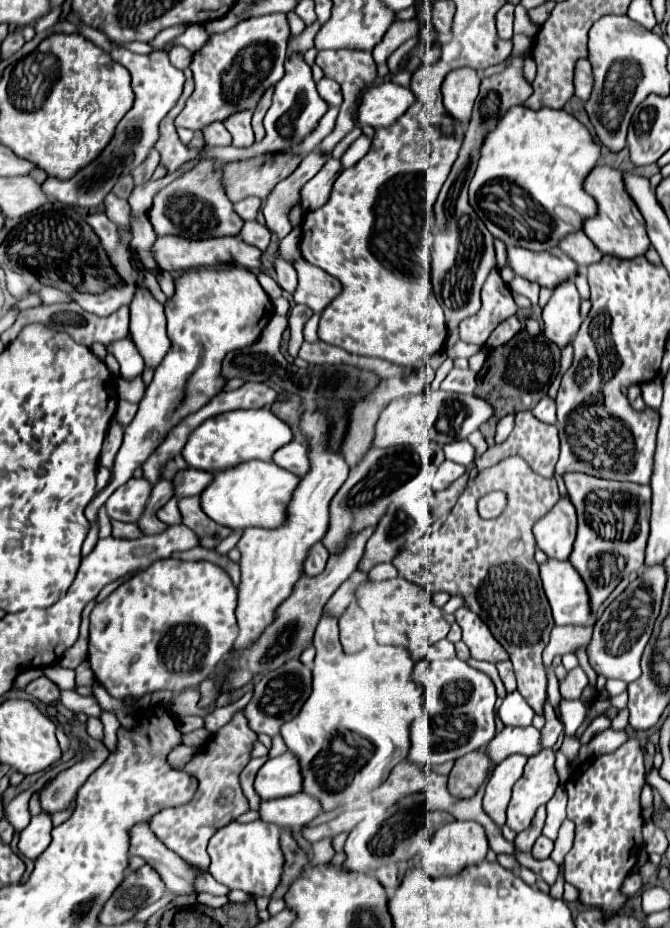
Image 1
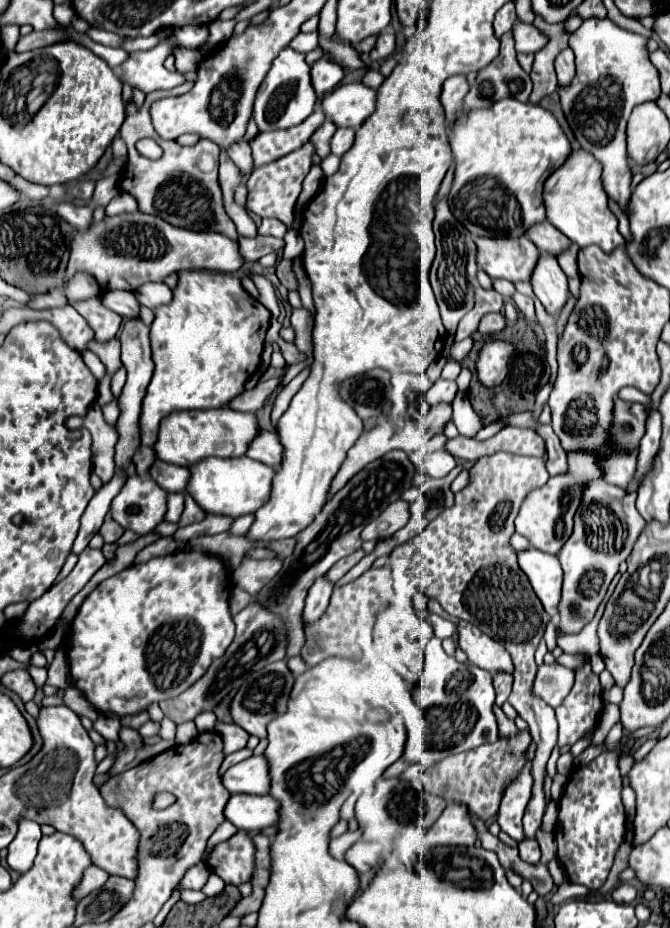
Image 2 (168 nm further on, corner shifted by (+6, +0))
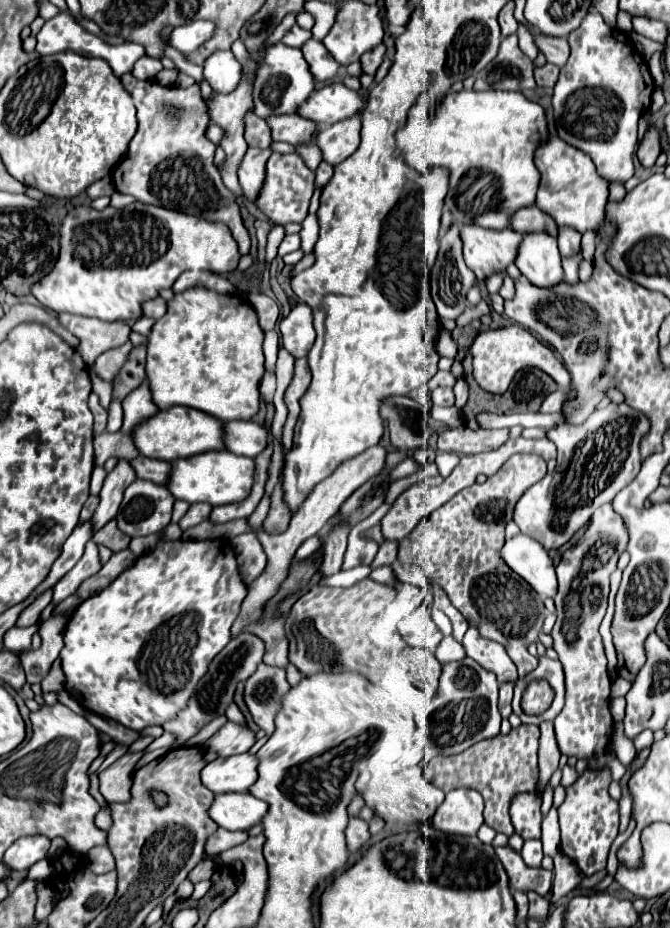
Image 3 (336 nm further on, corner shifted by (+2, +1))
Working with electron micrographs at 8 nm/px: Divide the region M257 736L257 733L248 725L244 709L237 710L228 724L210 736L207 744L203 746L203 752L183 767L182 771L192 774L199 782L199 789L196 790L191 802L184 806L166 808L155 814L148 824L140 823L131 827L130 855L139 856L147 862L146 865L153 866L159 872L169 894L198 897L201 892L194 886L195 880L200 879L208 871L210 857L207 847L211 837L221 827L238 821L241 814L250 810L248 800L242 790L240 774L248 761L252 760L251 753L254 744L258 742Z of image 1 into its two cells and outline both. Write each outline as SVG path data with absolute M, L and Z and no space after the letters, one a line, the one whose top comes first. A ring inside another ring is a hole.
M244 709L237 710L230 722L212 734L203 752L192 762L186 764L182 771L195 776L199 782L191 802L184 806L166 808L155 814L149 821L152 833L167 846L179 854L188 865L208 871L210 857L207 850L211 837L216 831L227 824L238 821L241 814L250 810L247 798L242 790L240 774L248 761L252 760L251 753L257 743L257 733L248 725Z
M136 824L130 830L130 855L139 856L157 872L169 894L175 896L196 896L201 893L196 889L195 880L206 874L206 870L188 865L183 858L168 850L163 842L152 833L149 824Z

